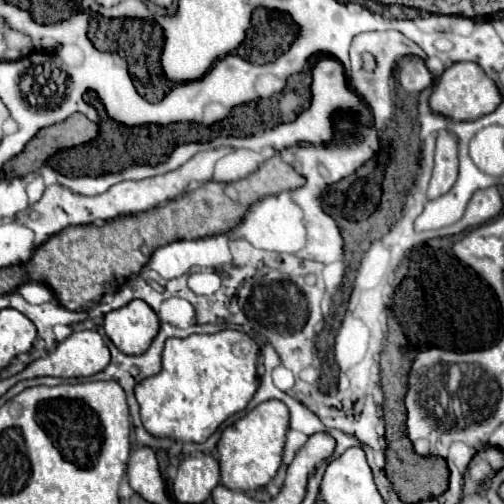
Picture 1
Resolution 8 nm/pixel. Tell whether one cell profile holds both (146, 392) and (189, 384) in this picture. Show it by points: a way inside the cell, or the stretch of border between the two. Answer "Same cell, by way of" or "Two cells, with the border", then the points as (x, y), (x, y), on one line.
Same cell, by way of (167, 384)

